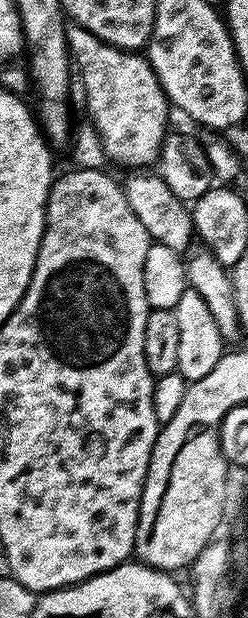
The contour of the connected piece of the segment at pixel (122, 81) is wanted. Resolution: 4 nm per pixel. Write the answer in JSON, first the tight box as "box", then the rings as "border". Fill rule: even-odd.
{"box":[66,22,172,170],"border":[[[70,22],[66,26],[66,47],[70,49],[73,67],[82,75],[82,88],[86,91],[86,108],[90,111],[89,123],[98,131],[106,159],[111,165],[123,164],[126,170],[146,170],[157,165],[162,154],[162,144],[168,135],[166,123],[170,120],[172,105],[167,100],[158,81],[158,75],[152,70],[149,59],[134,50],[113,48],[104,44],[96,34],[84,30],[80,25]]]}

